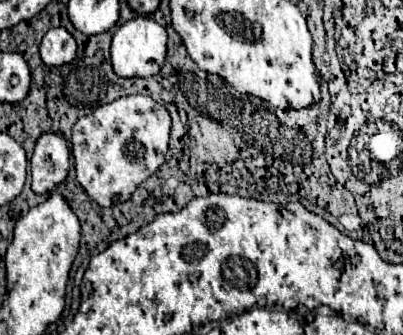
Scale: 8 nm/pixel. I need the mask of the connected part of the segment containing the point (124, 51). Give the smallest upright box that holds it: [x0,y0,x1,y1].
[112,16,166,78]

